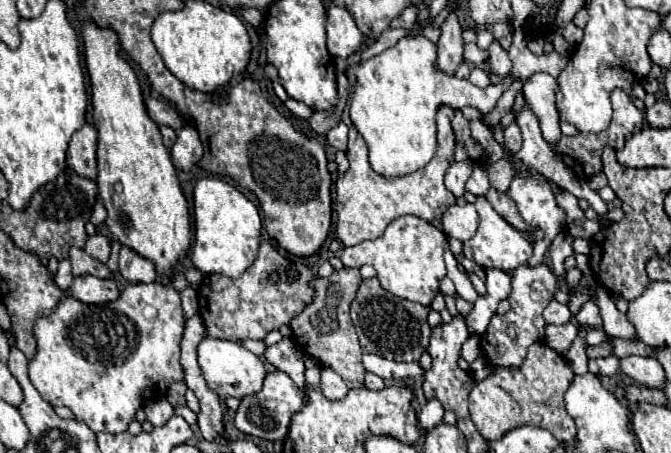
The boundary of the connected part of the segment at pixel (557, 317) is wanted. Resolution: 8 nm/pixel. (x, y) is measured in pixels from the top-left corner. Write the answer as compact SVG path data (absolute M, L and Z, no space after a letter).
M553 299L553 301L545 307L543 317L545 317L545 321L547 321L547 323L563 325L563 323L567 323L567 321L571 319L571 311L569 311L569 307L567 307L567 305L561 305L559 301L555 301L555 299Z

